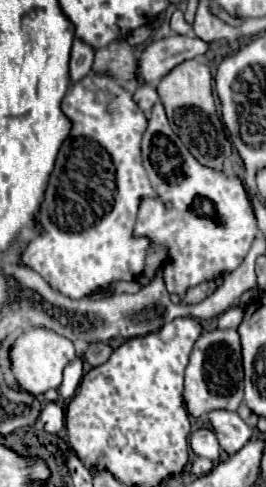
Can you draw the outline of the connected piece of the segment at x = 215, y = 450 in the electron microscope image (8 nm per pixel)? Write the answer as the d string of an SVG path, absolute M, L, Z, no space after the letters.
M208 428L196 430L196 432L192 434L192 438L190 438L190 446L192 446L192 450L194 450L198 456L202 456L202 458L210 458L210 460L216 462L218 456L220 456L220 444L218 444L214 432L208 430Z

